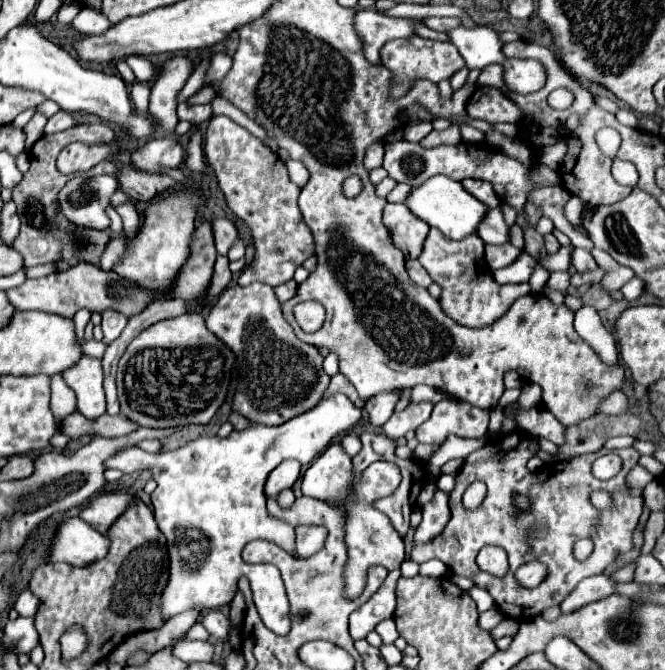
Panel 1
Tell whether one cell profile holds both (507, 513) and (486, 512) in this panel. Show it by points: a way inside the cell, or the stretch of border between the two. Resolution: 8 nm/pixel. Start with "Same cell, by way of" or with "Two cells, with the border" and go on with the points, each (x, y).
Same cell, by way of (497, 514)

